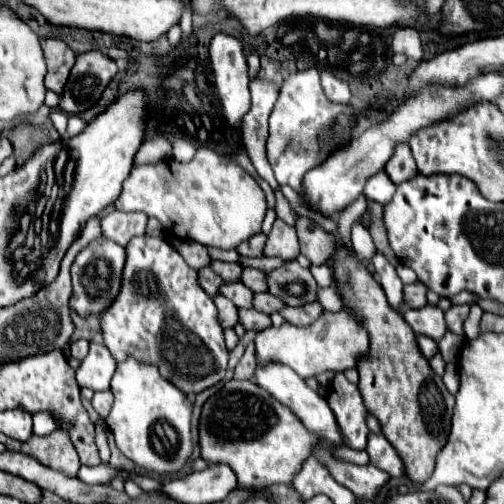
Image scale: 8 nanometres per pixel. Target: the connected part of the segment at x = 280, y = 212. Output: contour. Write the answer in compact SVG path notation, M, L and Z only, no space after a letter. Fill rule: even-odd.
M275 191L275 197L277 197L277 217L281 219L281 221L285 221L287 225L295 225L295 213L291 211L291 207L289 207L289 203L287 203L287 199L279 193L279 191Z

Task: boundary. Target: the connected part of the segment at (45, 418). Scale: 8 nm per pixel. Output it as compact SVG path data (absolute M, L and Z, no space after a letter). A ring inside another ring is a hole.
M37 412L32 415L33 419L33 434L38 436L45 436L51 434L57 426L50 413Z

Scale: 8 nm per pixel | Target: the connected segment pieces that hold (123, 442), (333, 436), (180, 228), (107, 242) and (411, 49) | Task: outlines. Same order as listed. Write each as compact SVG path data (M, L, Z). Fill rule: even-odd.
M127 357L125 361L117 363L117 371L111 379L111 393L115 397L115 403L105 423L119 451L125 457L129 457L135 465L147 471L155 471L159 475L175 475L185 465L189 465L189 457L193 453L193 403L185 397L181 389L177 389L171 381L161 377L155 365L145 365L133 357ZM165 423L171 425L179 435L179 447L175 453L171 451L169 439L165 435Z
M271 361L269 365L257 365L257 367L255 367L255 383L257 383L259 387L263 387L265 391L269 391L269 393L271 393L277 401L281 401L285 407L293 409L293 413L297 413L297 417L303 421L303 425L305 425L309 431L321 435L323 441L325 441L329 447L331 447L331 445L341 445L341 433L339 433L339 429L337 429L337 421L335 421L335 417L333 417L333 413L331 413L327 401L325 401L321 395L317 395L317 391L309 389L309 387L305 385L305 381L303 381L297 373L293 373L293 369L289 369L289 367L285 367L285 365L279 365L279 363L275 363L275 361Z
M201 147L195 157L187 163L179 163L175 159L159 161L153 165L137 165L133 167L131 175L123 183L123 191L119 199L115 201L115 209L125 211L125 213L135 213L141 211L147 217L159 219L163 229L174 234L179 239L189 239L197 241L205 247L217 247L217 249L235 249L241 241L247 241L255 233L261 231L261 221L267 211L265 195L259 183L235 161L225 159L223 155Z
M99 237L91 241L79 255L75 257L71 265L71 281L73 281L73 293L69 299L69 307L79 317L89 315L101 315L109 303L113 303L113 297L121 291L121 269L125 267L125 247L117 245L115 241L107 237Z
M399 27L393 33L393 43L391 43L393 53L403 53L415 61L423 59L423 47L419 41L419 35L413 27Z

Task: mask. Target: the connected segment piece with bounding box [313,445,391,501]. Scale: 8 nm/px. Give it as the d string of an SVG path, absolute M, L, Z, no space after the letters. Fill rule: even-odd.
M319 445L313 455L317 459L321 459L329 471L333 473L333 477L345 485L347 489L351 489L357 497L361 499L367 499L367 501L373 501L377 497L377 493L389 483L391 475L377 469L375 465L351 465L351 463L343 463L343 461L335 461L331 455L329 455L329 449L325 449L323 445Z

